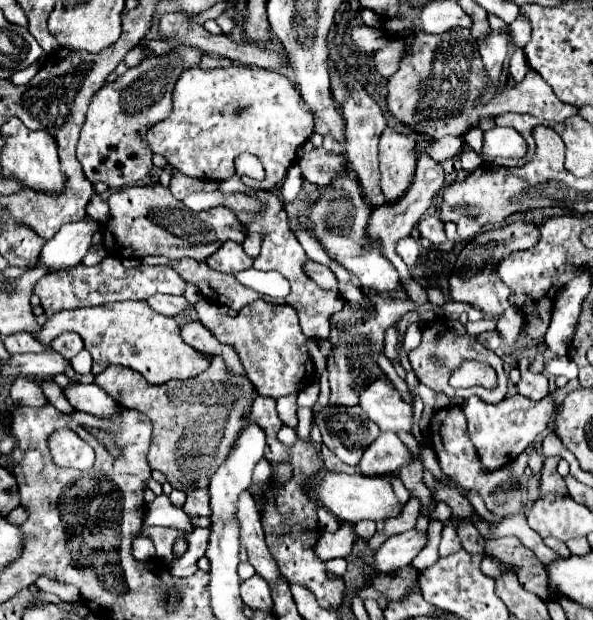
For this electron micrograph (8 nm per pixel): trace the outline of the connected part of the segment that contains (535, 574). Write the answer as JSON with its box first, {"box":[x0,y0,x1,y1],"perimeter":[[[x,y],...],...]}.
{"box":[485,537,549,603],"perimeter":[[[503,537],[503,539],[489,539],[485,543],[485,549],[493,555],[499,557],[503,563],[511,565],[517,573],[519,583],[523,589],[539,595],[545,603],[549,600],[547,593],[547,571],[541,565],[541,561],[521,545],[517,537]]]}

